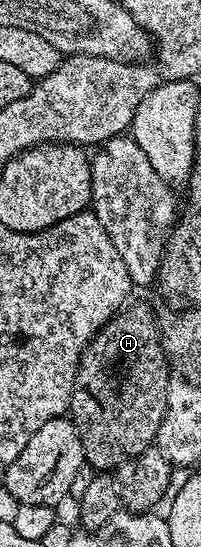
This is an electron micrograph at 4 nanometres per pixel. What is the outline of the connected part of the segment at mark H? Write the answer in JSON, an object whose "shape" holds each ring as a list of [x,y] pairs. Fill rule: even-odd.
{"shape":[[[133,303],[123,306],[95,333],[80,357],[74,378],[68,415],[80,433],[83,460],[98,473],[113,472],[121,463],[155,446],[166,412],[172,368],[162,348],[162,336],[158,334],[156,311],[146,303]]]}

